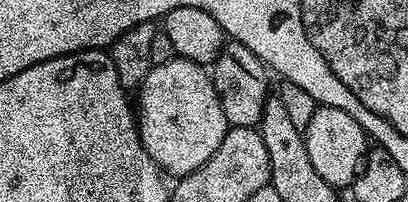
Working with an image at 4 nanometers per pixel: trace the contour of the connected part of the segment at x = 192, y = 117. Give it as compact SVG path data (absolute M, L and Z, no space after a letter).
M175 56L173 61L160 63L148 71L148 75L136 90L136 96L138 134L143 147L163 174L171 173L174 179L181 179L196 171L196 167L208 163L208 159L212 159L216 147L220 147L220 142L224 139L228 126L224 107L220 107L220 99L216 95L214 78L203 66Z

